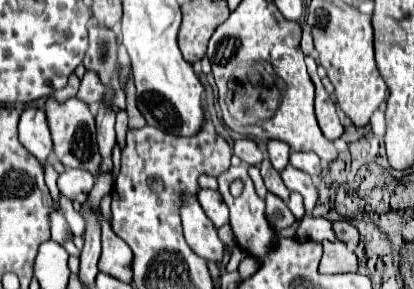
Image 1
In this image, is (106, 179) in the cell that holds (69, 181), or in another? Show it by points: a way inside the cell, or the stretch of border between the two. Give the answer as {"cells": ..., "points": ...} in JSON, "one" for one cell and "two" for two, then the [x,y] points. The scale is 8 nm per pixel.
{"cells":"two","points":[[87,201],[89,194],[95,184],[96,176]]}

